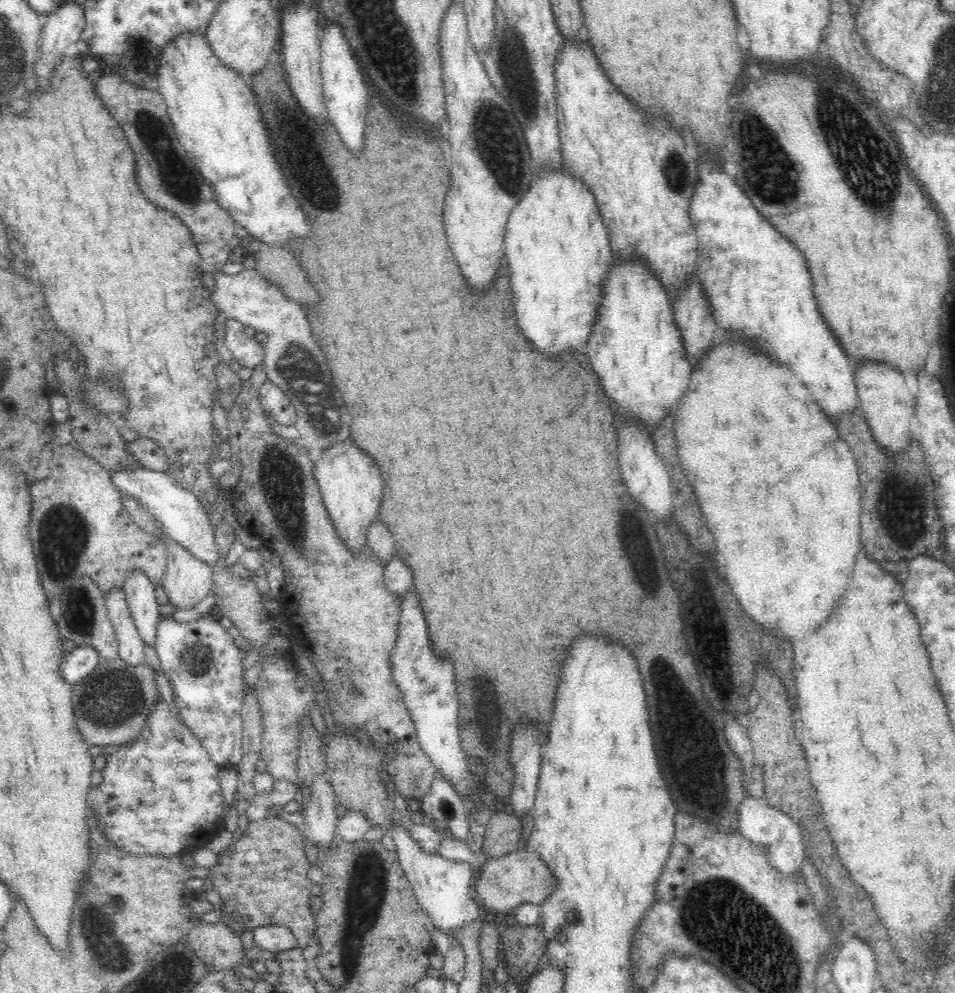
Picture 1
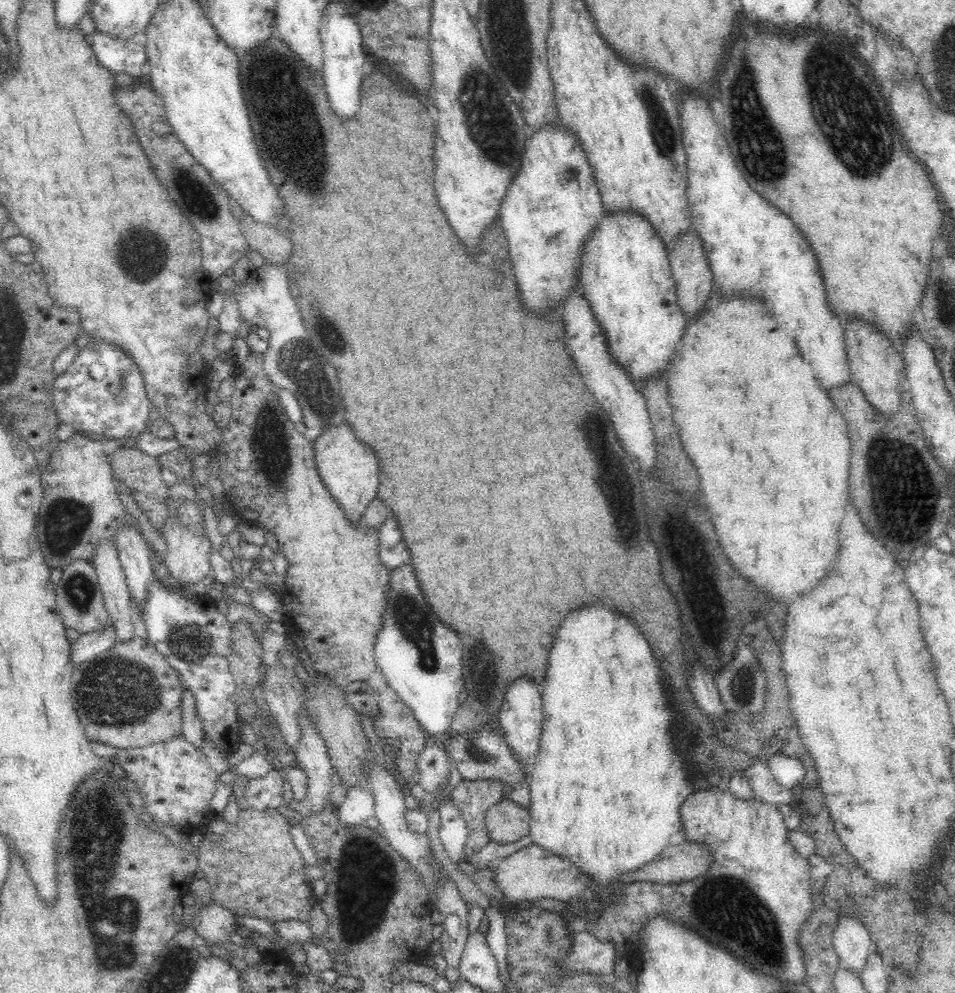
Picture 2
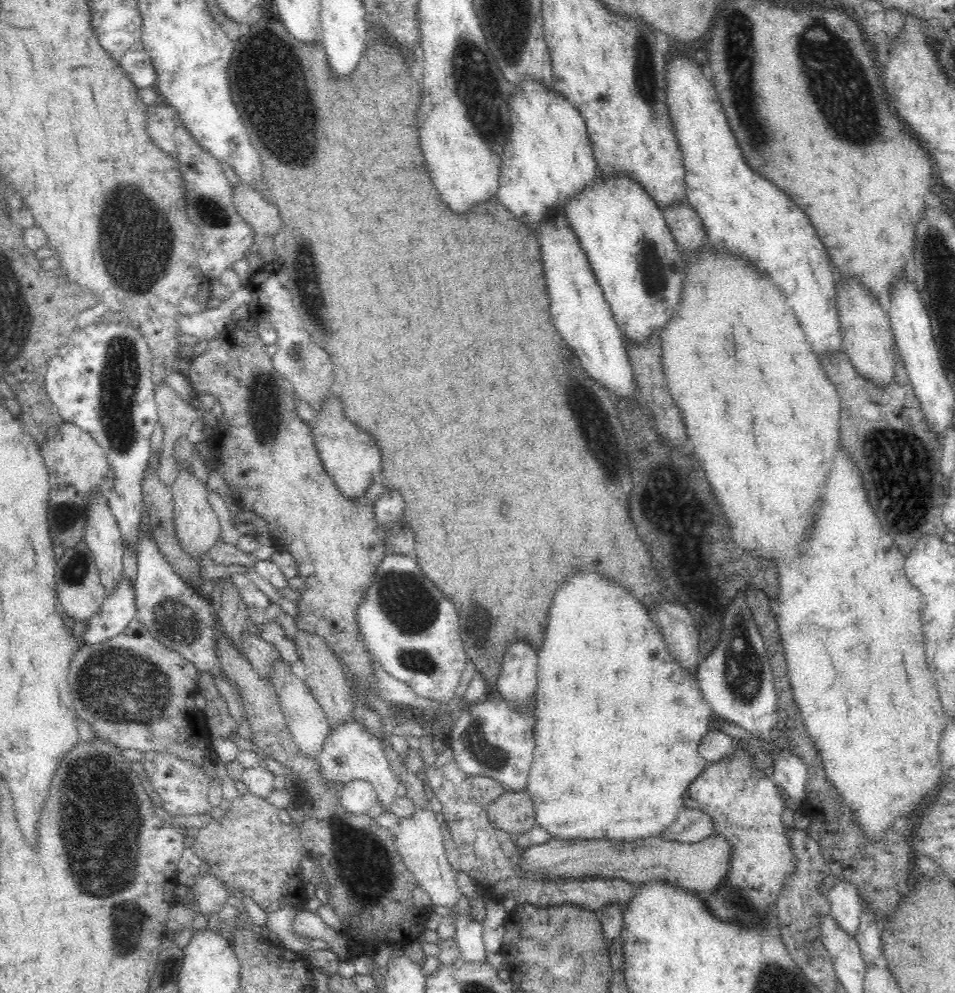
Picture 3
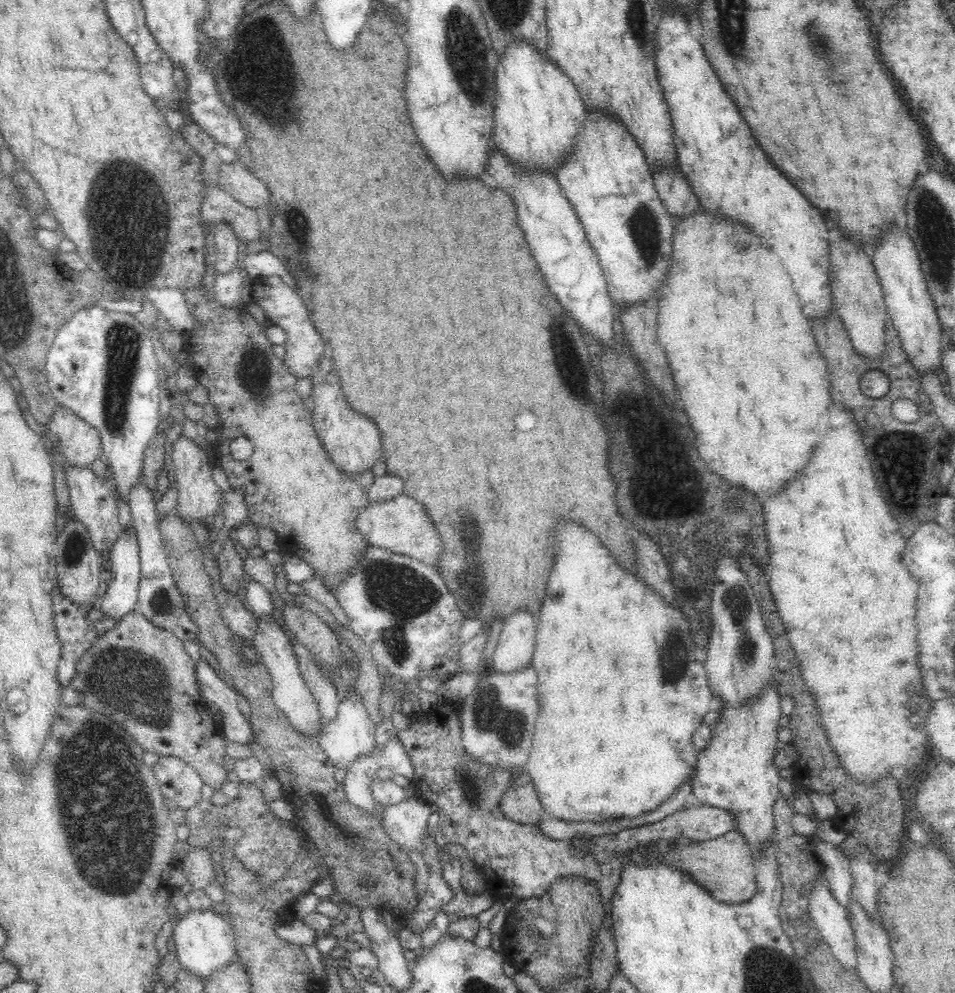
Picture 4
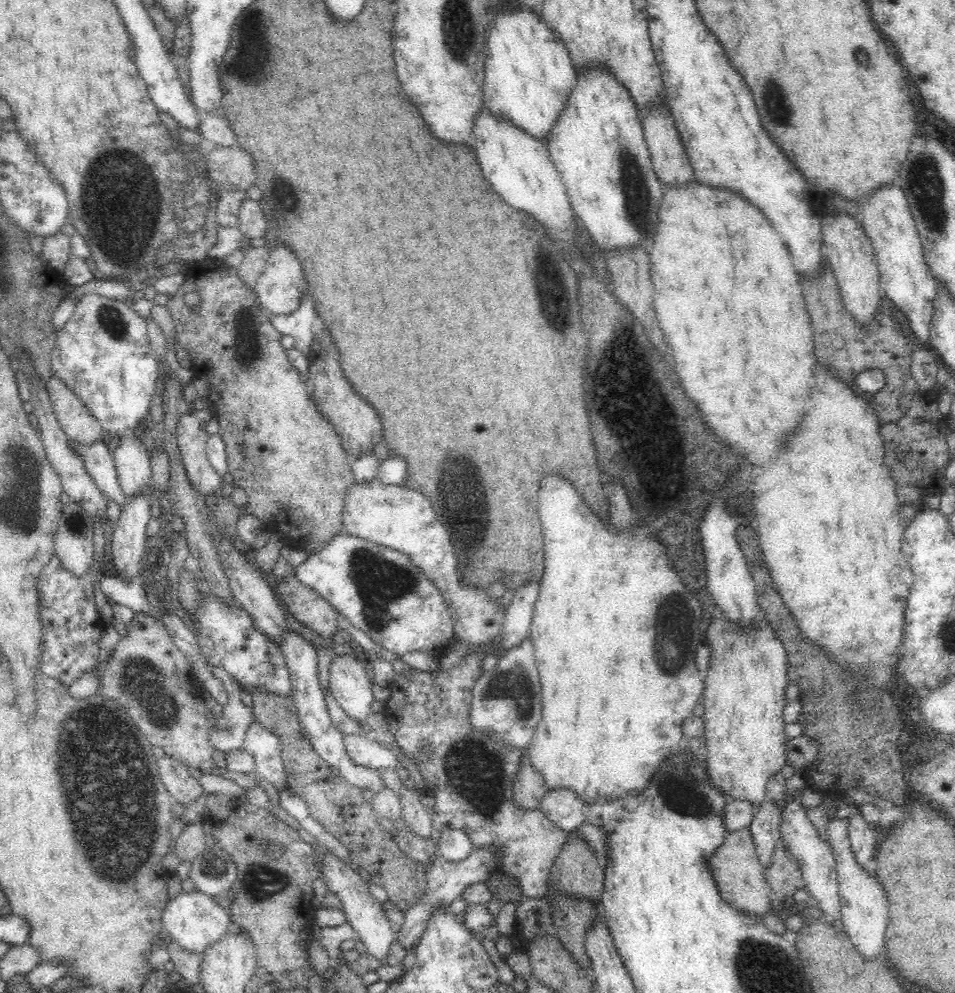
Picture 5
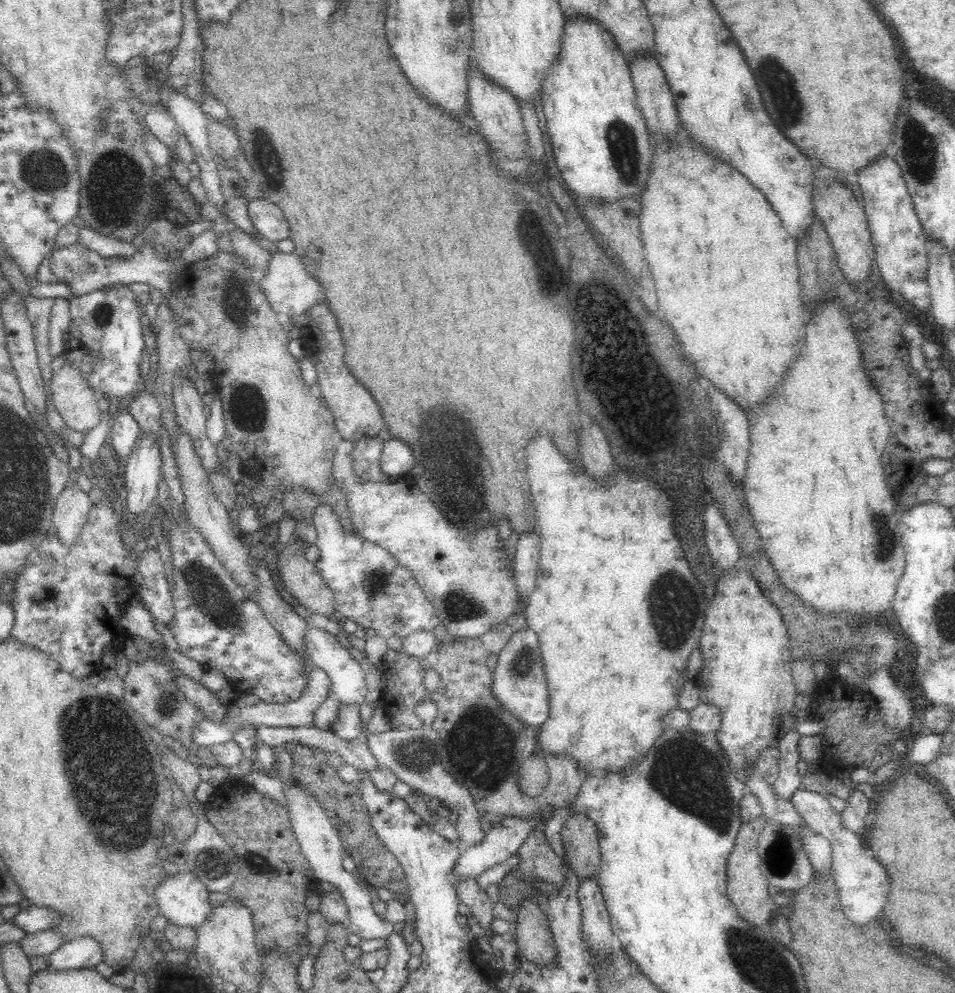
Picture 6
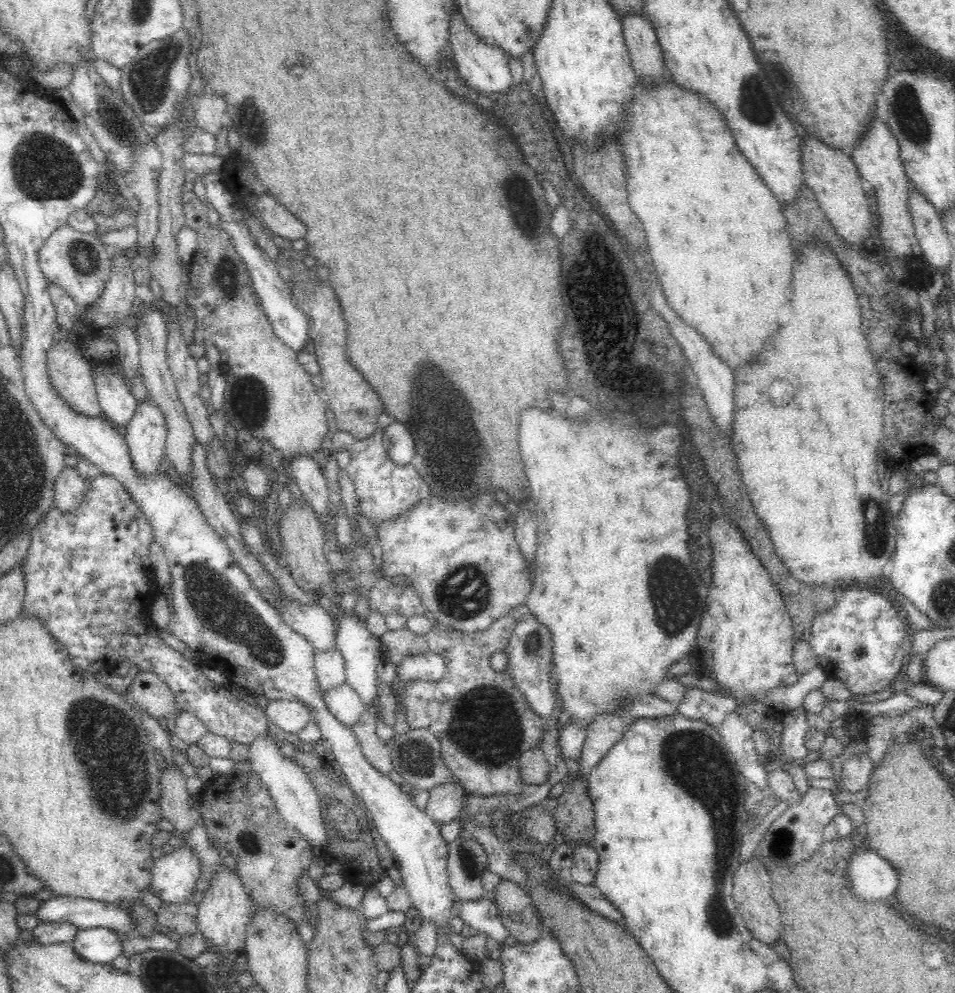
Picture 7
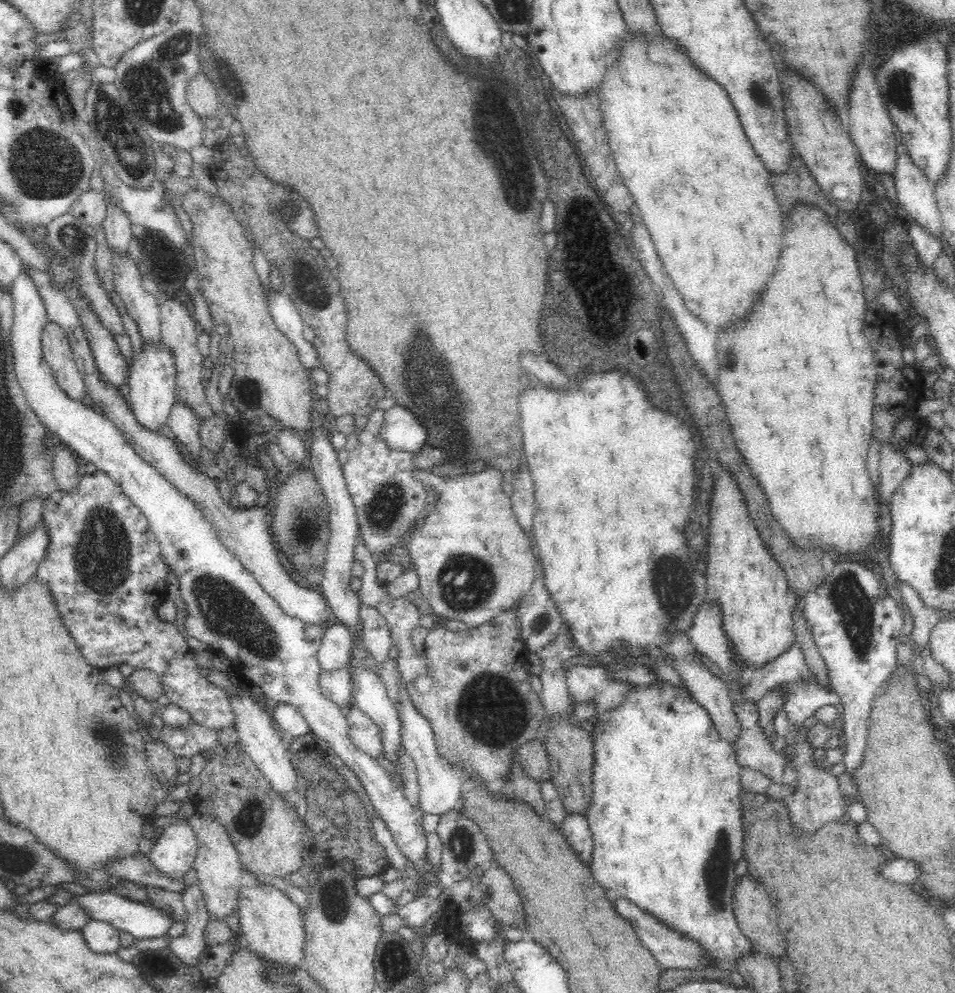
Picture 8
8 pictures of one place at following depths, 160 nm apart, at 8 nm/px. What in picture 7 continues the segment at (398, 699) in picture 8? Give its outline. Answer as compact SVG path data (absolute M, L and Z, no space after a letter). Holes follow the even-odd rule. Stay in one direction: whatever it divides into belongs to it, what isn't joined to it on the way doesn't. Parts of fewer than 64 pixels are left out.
M438 785L430 793L425 813L439 826L444 826L456 819L462 809L463 786Z

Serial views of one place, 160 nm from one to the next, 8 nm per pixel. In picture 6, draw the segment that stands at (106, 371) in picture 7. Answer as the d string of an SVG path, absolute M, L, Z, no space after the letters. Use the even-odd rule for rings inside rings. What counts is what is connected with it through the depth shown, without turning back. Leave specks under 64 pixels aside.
M127 405L119 406L118 411L118 416L114 418L114 425L110 433L112 446L118 455L119 468L123 475L127 460L132 454L135 442L141 435L141 431L139 430L139 424L134 420L132 414L129 413ZM123 467L124 469L121 469Z

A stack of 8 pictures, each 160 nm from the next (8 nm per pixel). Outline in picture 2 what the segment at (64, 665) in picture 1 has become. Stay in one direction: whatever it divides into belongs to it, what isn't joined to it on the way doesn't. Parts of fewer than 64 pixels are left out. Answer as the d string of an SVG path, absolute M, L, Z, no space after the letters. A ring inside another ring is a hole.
M112 624L104 632L82 634L74 644L71 644L70 659L73 668L88 664L99 659L116 644L116 632Z

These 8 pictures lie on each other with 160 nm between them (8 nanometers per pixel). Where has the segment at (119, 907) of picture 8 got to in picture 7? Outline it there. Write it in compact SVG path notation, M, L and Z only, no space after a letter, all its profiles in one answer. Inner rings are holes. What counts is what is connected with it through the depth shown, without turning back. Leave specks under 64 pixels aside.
M51 897L32 914L40 923L66 922L77 929L104 927L131 935L137 924L125 910L102 901L78 897Z

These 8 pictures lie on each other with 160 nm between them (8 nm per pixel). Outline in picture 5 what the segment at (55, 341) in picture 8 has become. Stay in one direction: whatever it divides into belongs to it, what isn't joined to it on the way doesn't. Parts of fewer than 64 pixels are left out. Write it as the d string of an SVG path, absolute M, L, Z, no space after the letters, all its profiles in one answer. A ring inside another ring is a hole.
M56 377L46 383L52 411L56 415L56 422L64 431L67 440L76 441L82 445L91 445L103 440L101 424L90 411L84 408L78 395L64 385L64 381Z

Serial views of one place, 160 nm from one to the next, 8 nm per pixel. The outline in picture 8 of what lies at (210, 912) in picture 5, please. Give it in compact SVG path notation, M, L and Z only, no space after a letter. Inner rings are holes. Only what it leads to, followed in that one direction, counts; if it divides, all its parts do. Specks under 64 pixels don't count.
M180 821L163 829L164 834L153 841L148 854L156 871L168 879L182 881L190 871L197 857L196 833L187 821Z

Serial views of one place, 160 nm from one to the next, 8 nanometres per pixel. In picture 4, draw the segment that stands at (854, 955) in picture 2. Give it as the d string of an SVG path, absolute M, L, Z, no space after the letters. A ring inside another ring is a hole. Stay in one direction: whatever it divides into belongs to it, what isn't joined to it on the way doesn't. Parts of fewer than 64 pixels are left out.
M814 836L814 842L820 858L825 864L825 876L828 883L828 891L834 895L834 899L840 903L845 910L850 910L851 888L853 878L851 875L849 857L844 855L837 846L829 844L828 840L820 841Z

